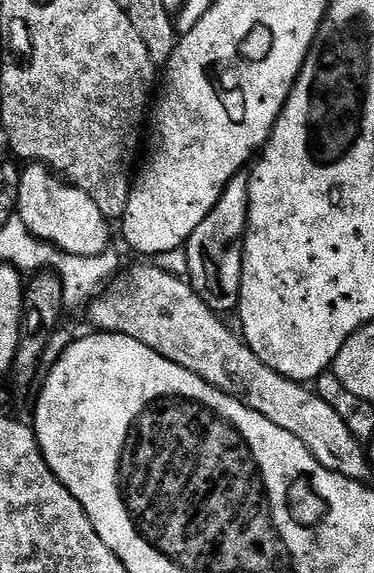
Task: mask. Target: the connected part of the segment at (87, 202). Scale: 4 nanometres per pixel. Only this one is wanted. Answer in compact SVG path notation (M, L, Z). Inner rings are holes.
M28 163L22 173L17 215L37 239L73 255L99 256L106 251L112 243L112 225L85 190L74 188L45 164Z

